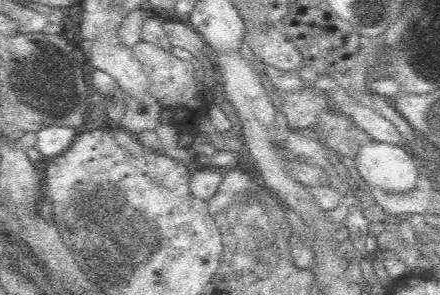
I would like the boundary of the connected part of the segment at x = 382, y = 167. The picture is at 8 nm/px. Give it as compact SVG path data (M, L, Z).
M371 141L364 144L354 158L354 174L369 187L379 188L391 194L409 192L416 188L421 174L418 163L402 145L390 145Z

